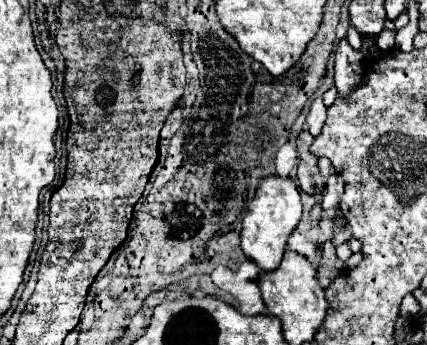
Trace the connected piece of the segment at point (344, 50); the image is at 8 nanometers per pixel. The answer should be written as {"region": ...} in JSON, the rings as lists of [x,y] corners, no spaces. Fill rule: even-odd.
{"region":[[[340,40],[336,50],[336,66],[334,66],[334,80],[338,94],[346,98],[358,84],[364,82],[364,74],[368,70],[368,60],[362,52],[356,52],[348,40]]]}

